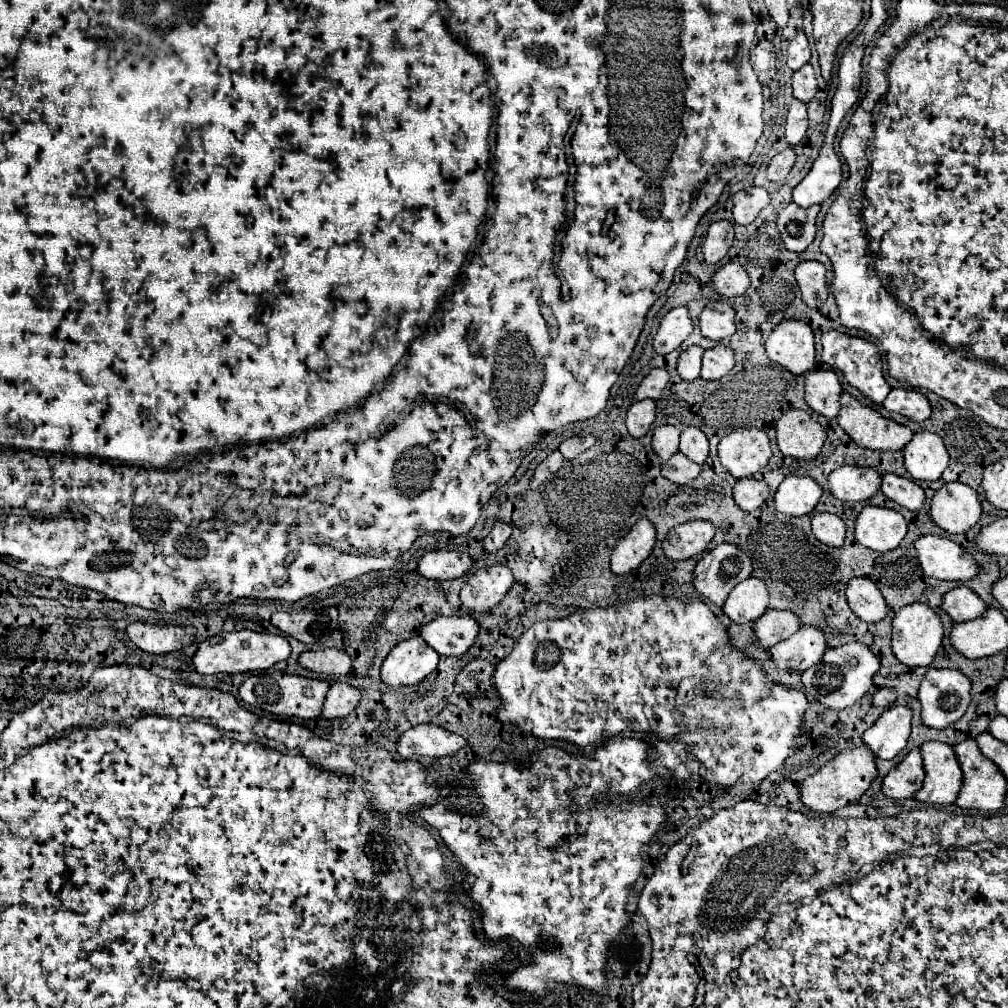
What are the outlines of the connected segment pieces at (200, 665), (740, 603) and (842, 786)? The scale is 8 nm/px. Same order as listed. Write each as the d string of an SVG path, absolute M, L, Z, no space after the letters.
M221 632L213 638L207 638L199 644L193 666L199 674L237 674L237 672L255 672L255 670L267 670L277 662L287 660L291 654L291 646L283 636L267 634L267 632Z
M751 576L731 590L723 604L723 614L737 624L747 624L757 620L767 610L767 602L769 592L765 582Z
M865 744L859 748L853 748L853 750L845 750L839 756L835 756L831 762L827 762L817 774L803 780L801 802L813 812L835 814L839 808L857 802L859 796L871 786L875 776L877 776L875 758Z

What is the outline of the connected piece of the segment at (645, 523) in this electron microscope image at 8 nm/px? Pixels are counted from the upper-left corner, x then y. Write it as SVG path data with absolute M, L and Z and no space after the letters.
M641 518L633 530L619 540L611 554L611 570L615 576L623 576L637 570L641 562L651 554L655 546L655 528L647 518Z

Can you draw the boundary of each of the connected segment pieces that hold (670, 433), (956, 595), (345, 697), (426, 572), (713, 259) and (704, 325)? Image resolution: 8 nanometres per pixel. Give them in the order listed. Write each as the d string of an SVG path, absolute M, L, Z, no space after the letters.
M659 426L653 432L651 448L661 460L661 464L665 464L673 454L679 452L679 434L681 434L679 426Z
M965 586L953 588L949 594L943 596L943 602L941 602L941 610L947 612L953 622L973 620L981 616L985 608L987 608L985 602L971 588L965 588Z
M335 682L335 684L331 684L331 688L325 696L321 718L325 718L325 720L345 718L347 714L351 714L357 708L359 700L361 700L359 690L355 690L353 686L345 684L345 682Z
M437 550L437 552L427 552L419 560L419 574L433 580L453 580L465 576L471 564L473 558L469 554Z
M717 220L709 226L709 232L703 242L703 256L707 264L717 264L729 252L733 244L733 224L727 220Z
M711 302L699 318L701 334L711 340L723 340L735 332L735 312L725 302Z

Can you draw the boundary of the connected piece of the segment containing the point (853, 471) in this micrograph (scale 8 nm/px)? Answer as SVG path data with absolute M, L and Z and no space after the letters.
M841 466L829 474L827 486L841 502L863 502L881 488L881 474L875 468Z

